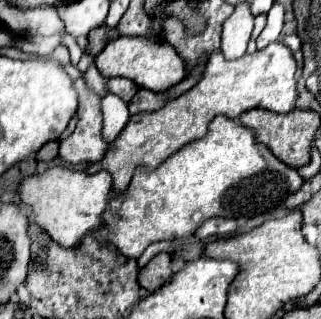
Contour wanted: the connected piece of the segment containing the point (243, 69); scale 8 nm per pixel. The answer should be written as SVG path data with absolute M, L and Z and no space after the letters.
M271 43L265 49L259 49L251 55L245 53L243 57L233 61L227 61L223 53L217 51L207 61L203 77L193 89L169 101L157 111L143 111L131 115L121 135L113 141L113 145L109 145L109 153L105 153L103 161L87 165L85 171L89 173L97 173L103 169L109 171L113 177L113 191L123 193L129 187L135 169L141 167L145 171L153 171L167 157L177 153L183 145L205 137L209 121L217 115L237 119L243 111L255 107L269 109L275 113L287 113L295 109L297 101L295 71L297 63L293 59L293 53L283 43Z

